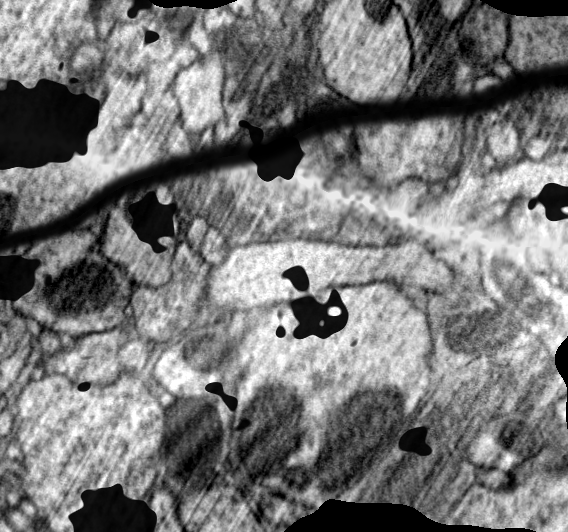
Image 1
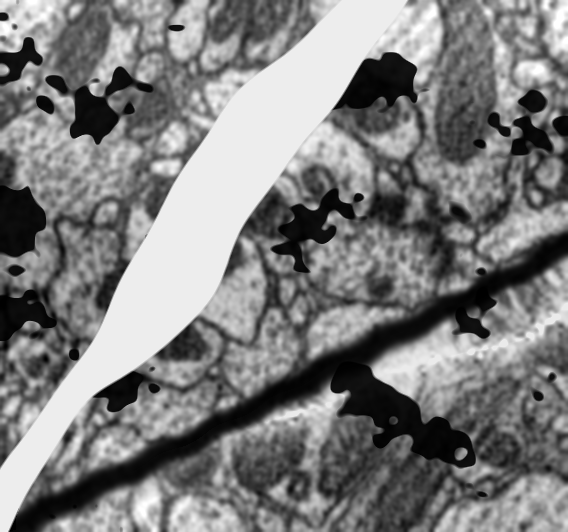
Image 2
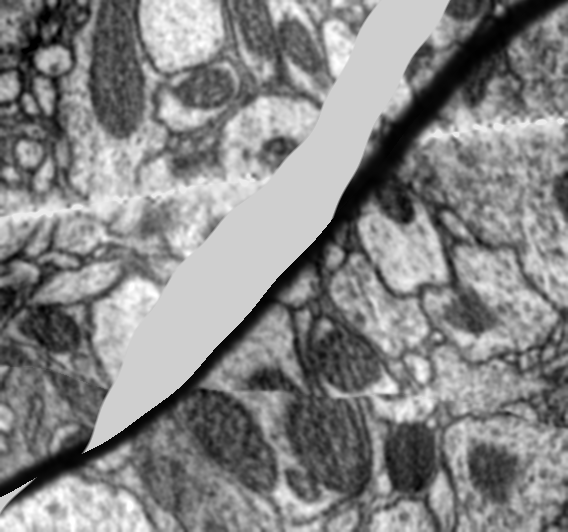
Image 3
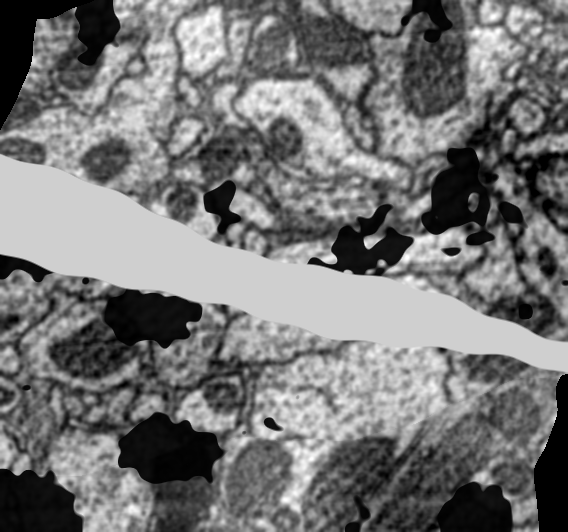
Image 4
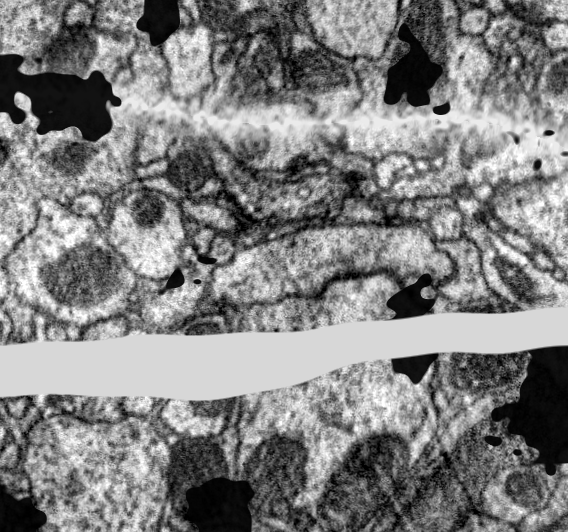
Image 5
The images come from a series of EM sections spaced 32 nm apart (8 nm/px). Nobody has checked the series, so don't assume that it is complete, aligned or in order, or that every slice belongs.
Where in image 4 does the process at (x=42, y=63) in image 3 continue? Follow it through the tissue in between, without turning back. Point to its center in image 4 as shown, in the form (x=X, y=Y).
(x=489, y=11)

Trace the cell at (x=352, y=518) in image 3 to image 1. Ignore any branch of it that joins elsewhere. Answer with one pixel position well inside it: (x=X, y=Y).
(x=277, y=511)

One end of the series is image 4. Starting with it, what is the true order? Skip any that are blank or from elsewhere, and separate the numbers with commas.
4, 5, 1, 2, 3

